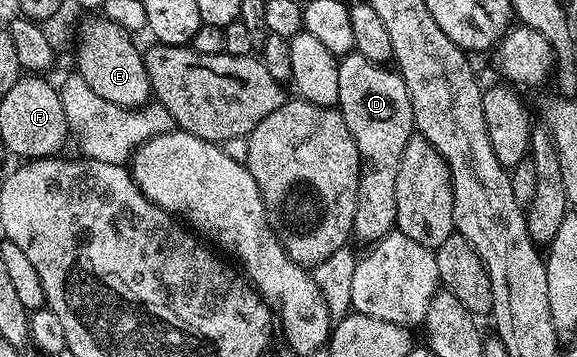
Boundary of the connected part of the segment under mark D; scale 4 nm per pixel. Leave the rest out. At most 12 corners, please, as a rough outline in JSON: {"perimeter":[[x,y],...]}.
{"perimeter":[[338,63],[339,115],[361,177],[353,236],[397,223],[395,182],[415,132],[400,71]]}

